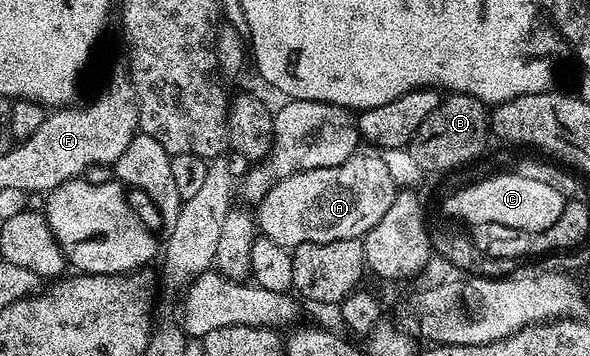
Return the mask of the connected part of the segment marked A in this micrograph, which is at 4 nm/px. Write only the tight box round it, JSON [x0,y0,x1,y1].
[257,153,396,249]

